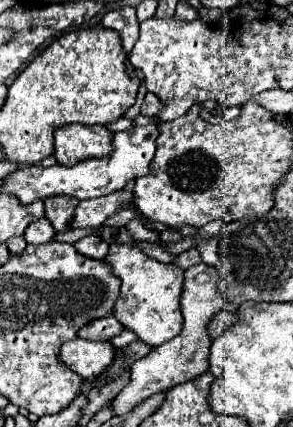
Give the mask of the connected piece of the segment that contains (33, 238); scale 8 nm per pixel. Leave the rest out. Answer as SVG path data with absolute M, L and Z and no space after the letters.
M43 218L43 220L37 220L35 224L31 224L31 228L27 228L23 238L27 240L27 244L49 244L55 238L55 230L51 228L49 220Z

